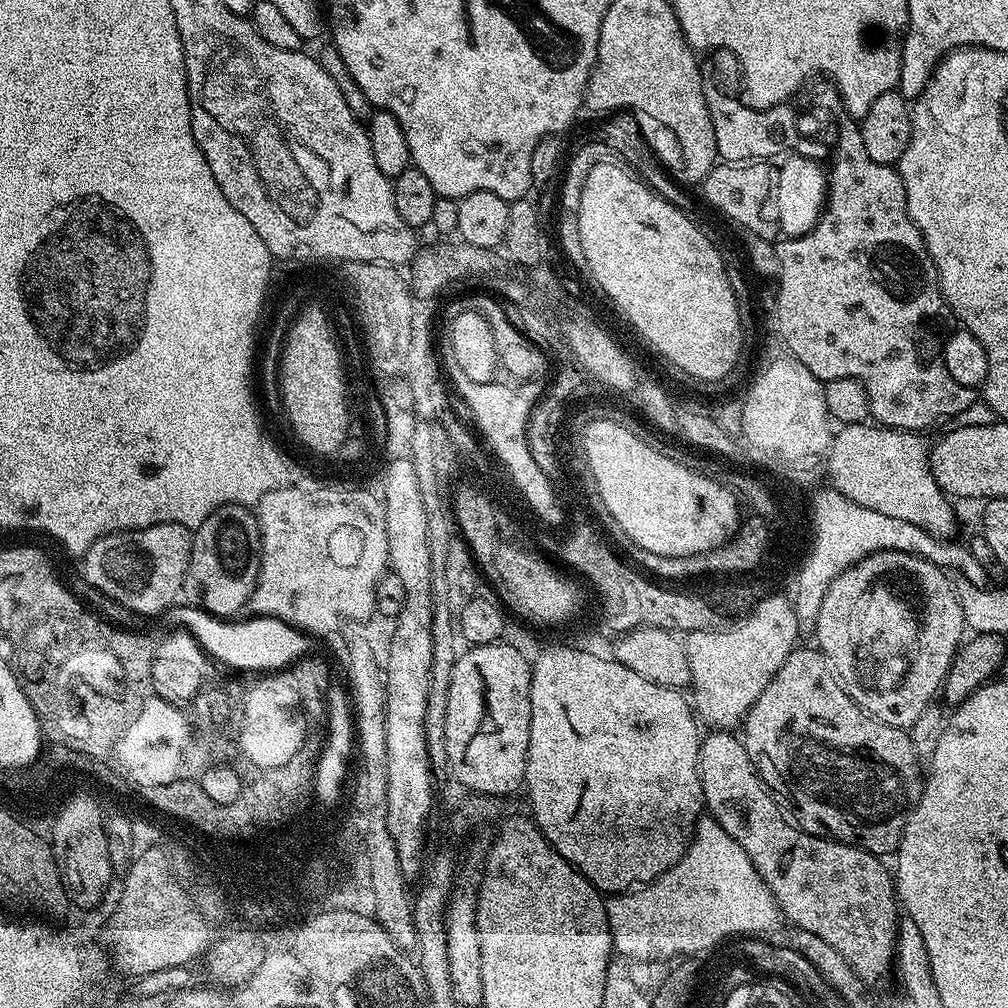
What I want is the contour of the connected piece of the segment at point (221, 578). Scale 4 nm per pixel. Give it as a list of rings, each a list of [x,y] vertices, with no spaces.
[[[223,504],[221,508],[216,508],[201,522],[199,526],[192,532],[192,553],[190,554],[190,562],[186,566],[186,578],[184,579],[184,587],[182,596],[193,608],[204,609],[212,616],[219,618],[232,618],[239,608],[243,609],[247,605],[248,600],[252,596],[252,591],[256,589],[258,582],[258,574],[260,573],[260,522],[259,519],[249,509],[243,508],[238,504]]]

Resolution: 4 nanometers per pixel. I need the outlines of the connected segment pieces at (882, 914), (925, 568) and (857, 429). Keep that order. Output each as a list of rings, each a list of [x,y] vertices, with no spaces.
[[[724,730],[709,731],[700,742],[698,774],[702,782],[707,815],[713,816],[730,834],[730,838],[734,838],[734,842],[738,842],[738,846],[746,850],[750,862],[754,862],[756,873],[772,891],[772,897],[781,908],[782,916],[792,916],[793,920],[824,936],[824,940],[831,940],[834,950],[848,960],[853,971],[859,973],[869,985],[879,985],[879,980],[893,975],[898,923],[892,897],[894,886],[892,873],[882,866],[875,854],[866,856],[853,844],[841,844],[839,840],[803,832],[756,773],[752,757],[744,748],[743,739],[739,735],[729,734]]]
[[[898,550],[872,552],[837,576],[834,582],[830,584],[830,590],[826,590],[826,598],[822,598],[818,618],[814,621],[817,640],[815,640],[815,643],[824,653],[824,657],[828,659],[832,671],[836,673],[840,683],[843,684],[852,700],[874,718],[878,718],[895,728],[911,729],[912,724],[918,722],[918,714],[922,714],[922,710],[926,710],[926,706],[937,699],[946,674],[952,665],[952,660],[956,656],[956,650],[960,647],[962,637],[965,635],[963,632],[966,632],[966,623],[961,597],[956,596],[956,592],[952,589],[952,584],[948,579],[950,579],[950,576],[945,569],[934,566],[926,558],[918,558],[914,554],[906,554]]]
[[[861,422],[858,424],[845,424],[833,435],[832,441],[828,443],[828,454],[824,466],[828,468],[828,476],[831,487],[836,488],[846,498],[850,498],[850,502],[858,502],[858,506],[866,506],[866,510],[878,510],[878,514],[887,514],[889,518],[902,518],[902,522],[914,522],[914,526],[922,526],[922,530],[926,530],[935,536],[943,536],[945,538],[952,538],[956,533],[956,512],[952,509],[953,501],[945,495],[944,491],[939,488],[938,482],[931,474],[931,466],[928,464],[929,458],[929,441],[924,441],[923,435],[916,432],[905,432],[899,428],[885,428],[877,426],[872,422]]]

